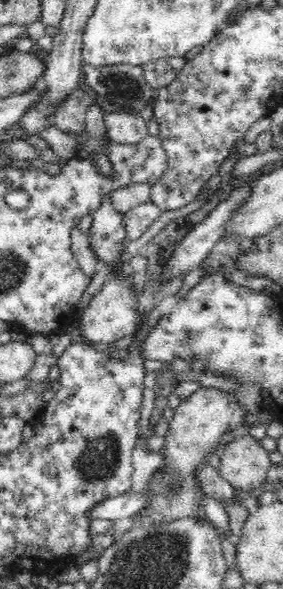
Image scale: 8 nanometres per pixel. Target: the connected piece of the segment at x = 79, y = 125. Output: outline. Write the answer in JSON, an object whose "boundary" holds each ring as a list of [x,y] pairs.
{"boundary":[[[80,86],[55,108],[53,121],[58,128],[70,136],[80,135],[86,130],[86,112],[94,103],[94,95],[85,86]]]}

